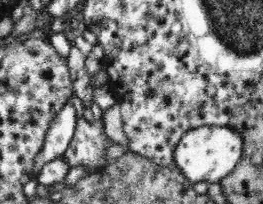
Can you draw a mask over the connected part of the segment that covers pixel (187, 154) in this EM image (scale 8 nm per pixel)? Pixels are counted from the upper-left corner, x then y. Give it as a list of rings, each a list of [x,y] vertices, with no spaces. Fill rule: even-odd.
[[[229,124],[206,125],[182,135],[173,154],[173,166],[190,182],[220,182],[234,170],[243,153],[242,135]]]

